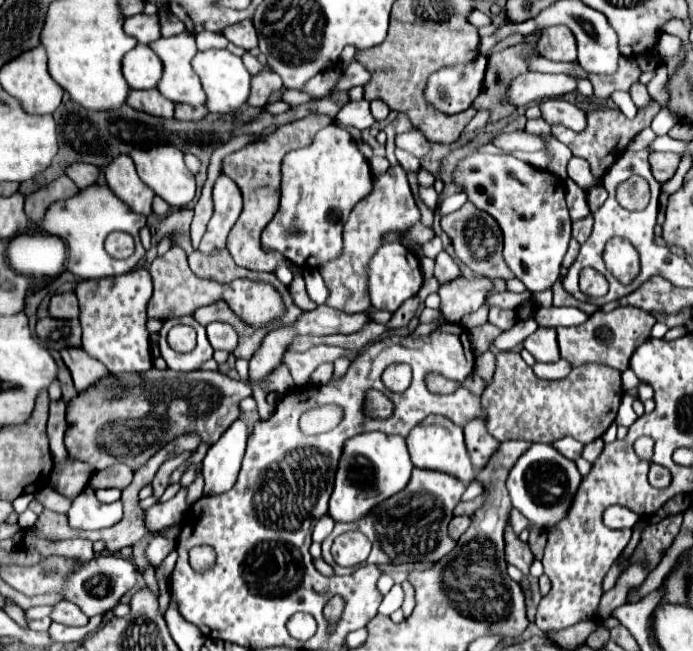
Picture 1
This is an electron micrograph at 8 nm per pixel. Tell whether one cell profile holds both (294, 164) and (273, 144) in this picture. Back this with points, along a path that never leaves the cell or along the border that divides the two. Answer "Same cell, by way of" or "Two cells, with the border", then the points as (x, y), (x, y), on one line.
Two cells, with the border (262, 237), (264, 228), (273, 219), (280, 207), (283, 159), (287, 156), (287, 153), (311, 145), (313, 137), (323, 127), (328, 127), (332, 124)

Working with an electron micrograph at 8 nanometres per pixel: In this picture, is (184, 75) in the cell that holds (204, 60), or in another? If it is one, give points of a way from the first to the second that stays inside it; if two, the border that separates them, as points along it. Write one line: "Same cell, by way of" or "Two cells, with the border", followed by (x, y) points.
Two cells, with the border (198, 51), (192, 58), (191, 65), (195, 70), (196, 76), (199, 76), (200, 84), (203, 86), (203, 91), (206, 95), (203, 107)

